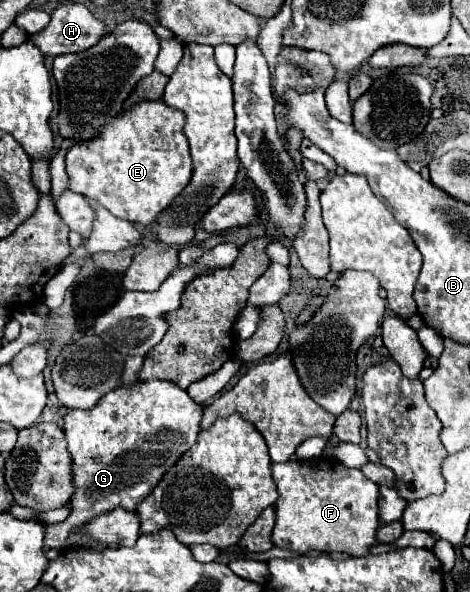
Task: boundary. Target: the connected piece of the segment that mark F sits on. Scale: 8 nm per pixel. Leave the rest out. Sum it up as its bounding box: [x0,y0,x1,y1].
[272,458,378,556]

